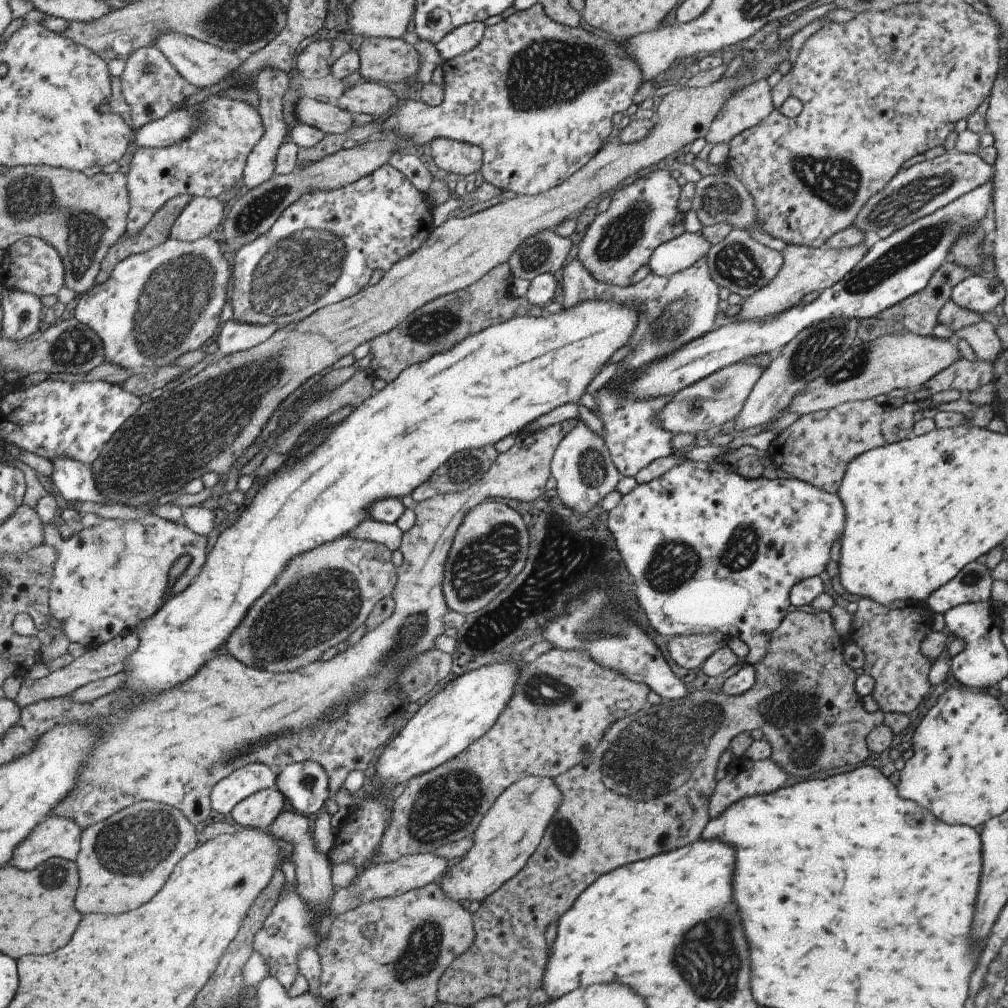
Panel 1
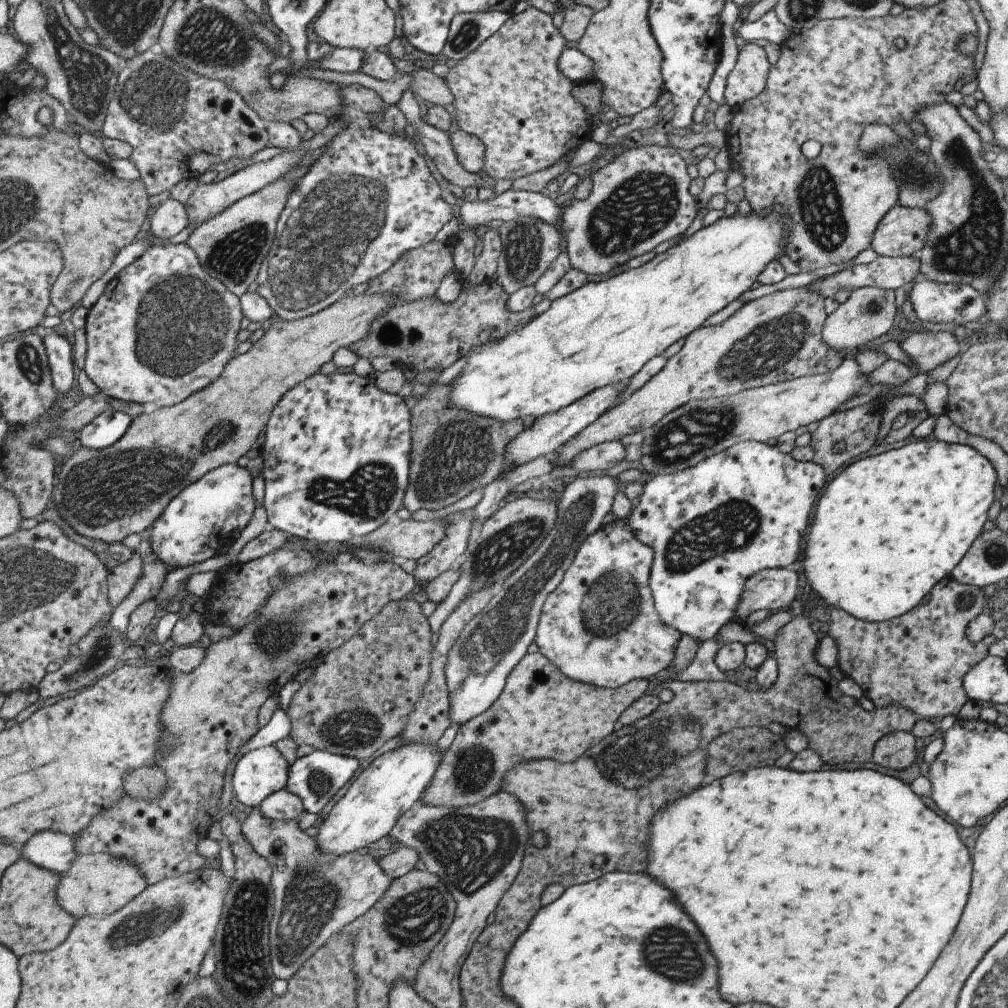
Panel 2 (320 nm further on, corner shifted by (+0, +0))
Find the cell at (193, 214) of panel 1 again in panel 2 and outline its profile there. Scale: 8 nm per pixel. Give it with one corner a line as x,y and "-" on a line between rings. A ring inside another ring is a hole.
169,196
153,214
150,220
150,231
161,242
173,238
189,226
189,208
185,201
172,199

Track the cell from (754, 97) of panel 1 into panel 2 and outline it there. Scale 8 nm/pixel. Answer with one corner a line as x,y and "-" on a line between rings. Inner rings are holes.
748,42
738,50
735,66
727,75
723,92
725,103
731,110
763,92
769,67
763,47

